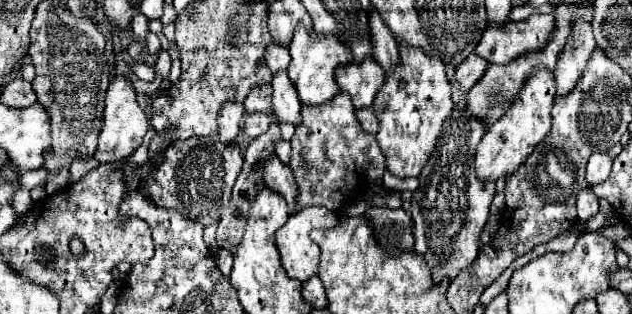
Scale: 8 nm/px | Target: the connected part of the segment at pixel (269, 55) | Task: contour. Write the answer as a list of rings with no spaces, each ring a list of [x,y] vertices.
[[[271,43],[269,49],[265,51],[265,59],[267,59],[267,65],[273,73],[277,71],[285,71],[289,61],[291,61],[291,55],[289,55],[289,49],[283,47],[283,45],[277,45],[277,43]]]

